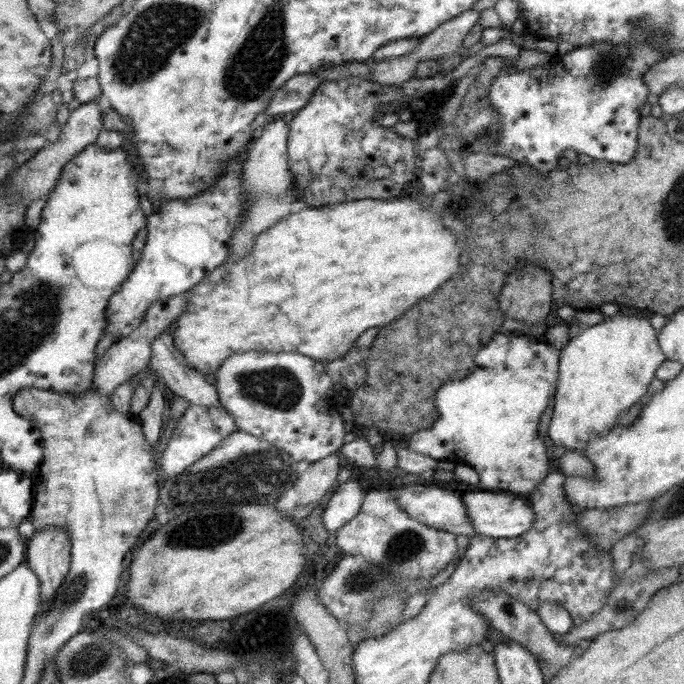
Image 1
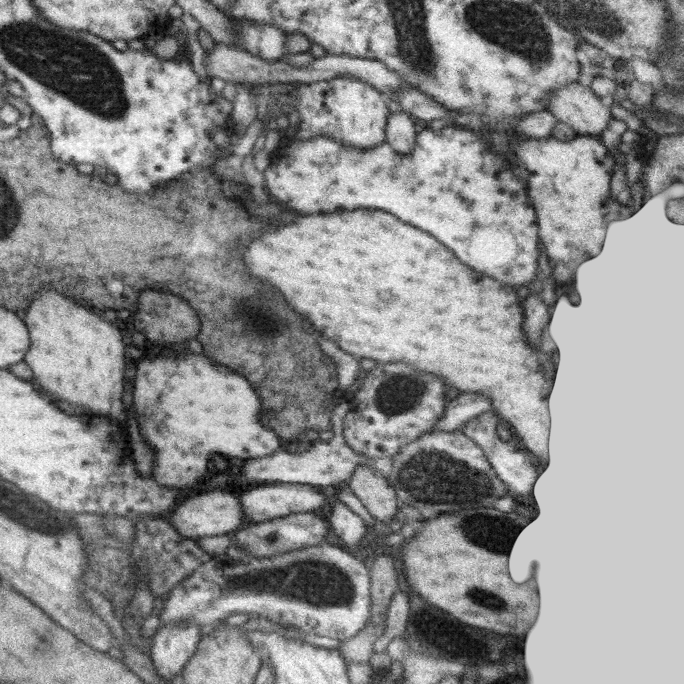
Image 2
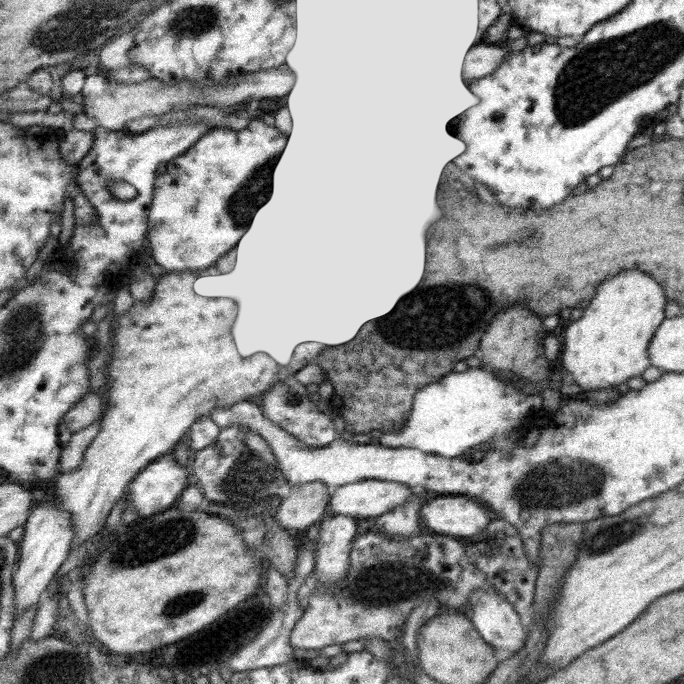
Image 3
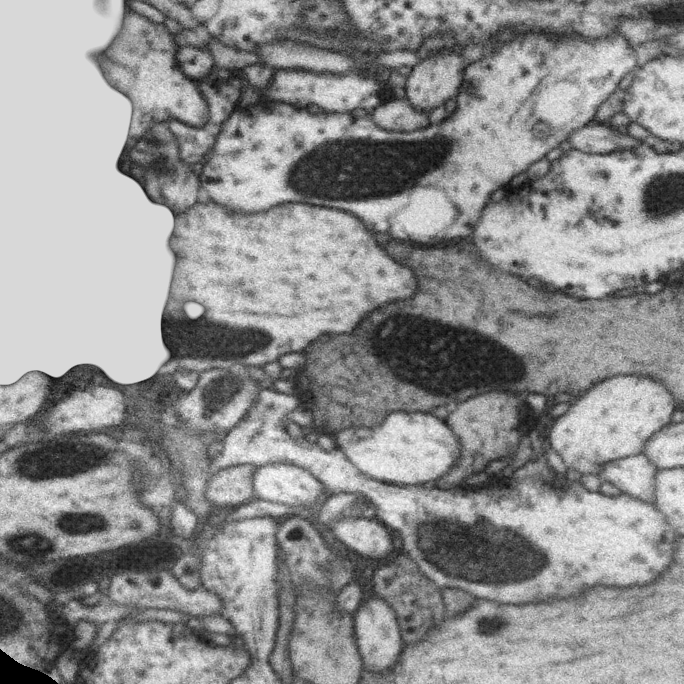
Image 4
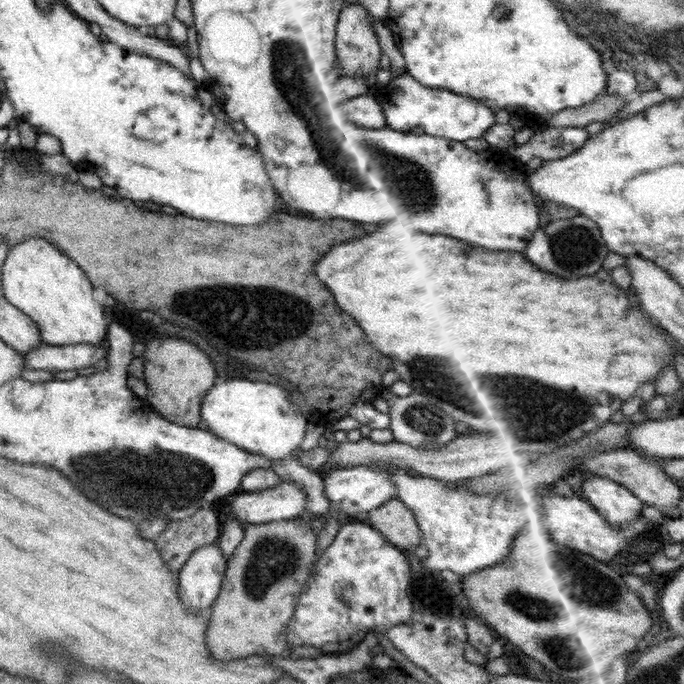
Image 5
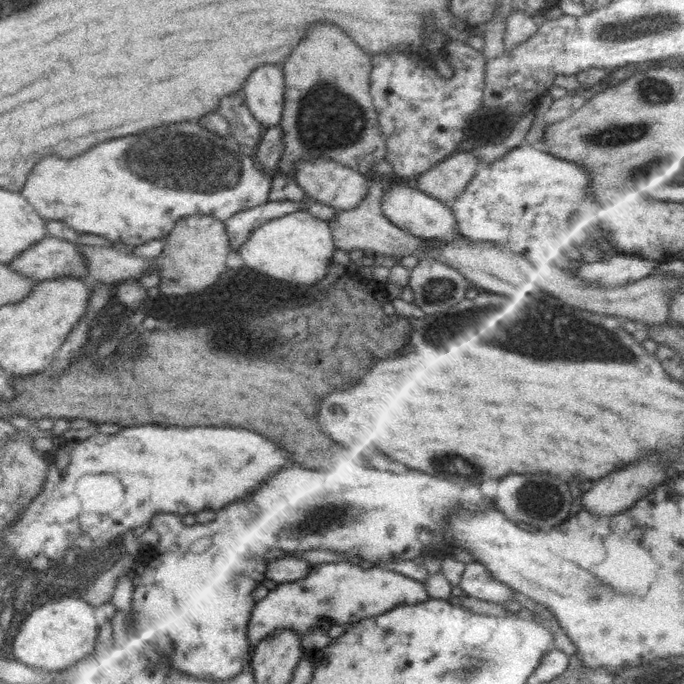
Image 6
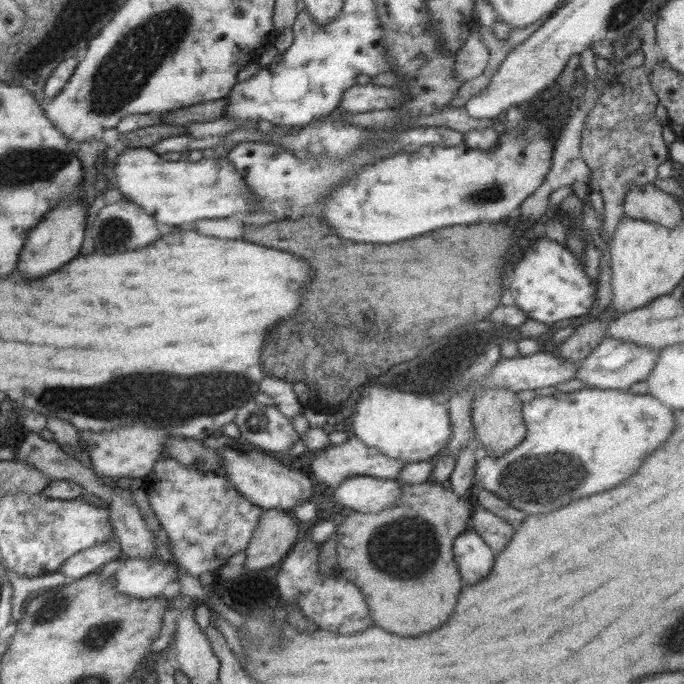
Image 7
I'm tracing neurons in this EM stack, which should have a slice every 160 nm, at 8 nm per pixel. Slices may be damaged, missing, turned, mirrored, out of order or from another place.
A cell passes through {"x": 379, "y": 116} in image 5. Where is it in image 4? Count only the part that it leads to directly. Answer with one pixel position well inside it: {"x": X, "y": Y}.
{"x": 398, "y": 115}

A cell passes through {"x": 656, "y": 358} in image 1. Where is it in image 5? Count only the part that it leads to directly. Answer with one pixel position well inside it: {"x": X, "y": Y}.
{"x": 36, "y": 280}

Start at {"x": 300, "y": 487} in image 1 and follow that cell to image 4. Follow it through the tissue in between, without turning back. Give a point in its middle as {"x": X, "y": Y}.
{"x": 233, "y": 485}

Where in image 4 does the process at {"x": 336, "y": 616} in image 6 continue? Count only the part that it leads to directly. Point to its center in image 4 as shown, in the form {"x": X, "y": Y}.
{"x": 341, "y": 93}

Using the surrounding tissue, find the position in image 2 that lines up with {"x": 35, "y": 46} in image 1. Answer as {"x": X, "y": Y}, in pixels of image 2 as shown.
{"x": 648, "y": 46}

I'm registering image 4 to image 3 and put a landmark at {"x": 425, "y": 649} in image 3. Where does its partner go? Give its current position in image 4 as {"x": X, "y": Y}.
{"x": 303, "y": 658}

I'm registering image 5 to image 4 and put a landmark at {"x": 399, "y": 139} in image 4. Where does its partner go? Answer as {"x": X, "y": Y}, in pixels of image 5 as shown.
{"x": 365, "y": 137}

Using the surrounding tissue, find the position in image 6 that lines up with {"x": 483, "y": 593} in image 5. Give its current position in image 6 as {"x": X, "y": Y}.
{"x": 543, "y": 137}

